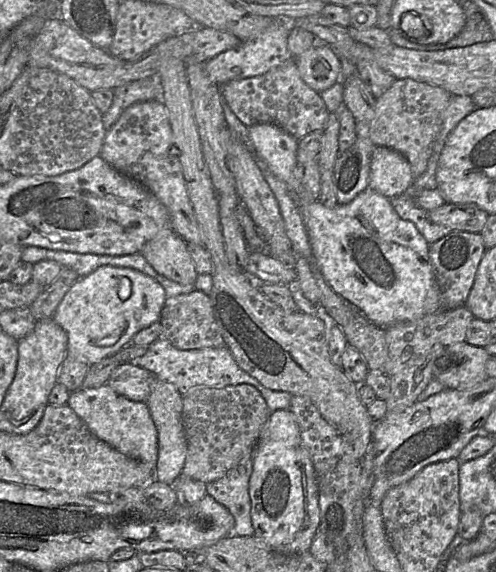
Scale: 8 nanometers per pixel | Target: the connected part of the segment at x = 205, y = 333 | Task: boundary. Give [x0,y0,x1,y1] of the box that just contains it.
[161,291,226,350]

